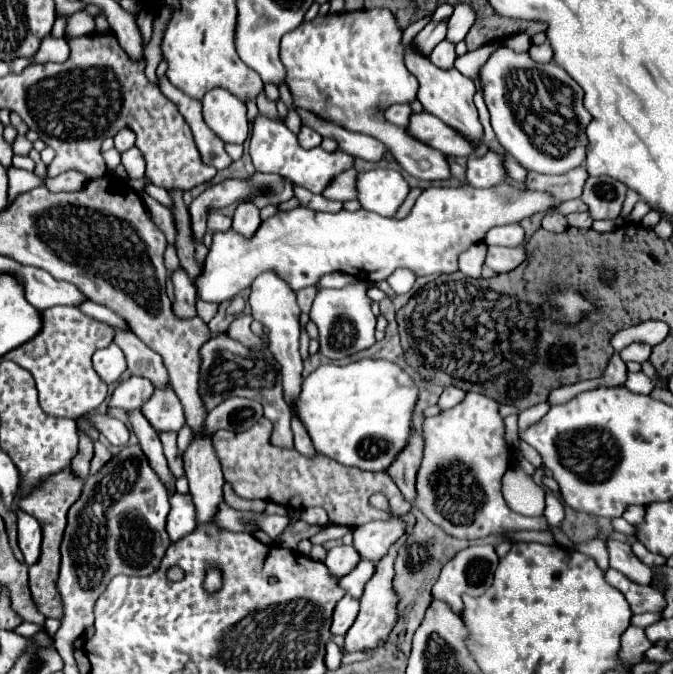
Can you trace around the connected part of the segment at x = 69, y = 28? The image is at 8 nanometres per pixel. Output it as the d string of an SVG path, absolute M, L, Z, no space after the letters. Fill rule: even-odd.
M76 12L72 16L68 16L68 24L66 24L66 34L70 38L74 36L84 36L84 34L92 34L94 26L92 26L92 16L86 12Z

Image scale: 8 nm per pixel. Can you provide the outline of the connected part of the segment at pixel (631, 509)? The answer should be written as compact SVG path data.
M628 506L622 517L630 524L640 524L644 518L644 506Z

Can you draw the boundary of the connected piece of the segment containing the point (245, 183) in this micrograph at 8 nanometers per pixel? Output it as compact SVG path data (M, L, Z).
M252 174L248 178L226 178L218 184L212 184L208 186L192 204L190 204L190 218L192 218L192 232L198 240L202 240L204 232L206 232L206 214L208 214L208 206L228 206L226 202L250 202L258 208L264 208L264 206L270 206L270 204L280 204L280 202L286 202L294 196L294 184L280 176L280 174Z

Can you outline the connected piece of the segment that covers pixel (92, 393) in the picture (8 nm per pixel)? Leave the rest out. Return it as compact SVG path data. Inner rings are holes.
M52 306L42 312L42 322L40 332L16 350L10 350L6 360L22 364L32 372L40 394L40 408L48 416L78 420L80 416L96 410L106 398L108 388L92 366L92 354L112 342L112 326L82 314L74 306Z

